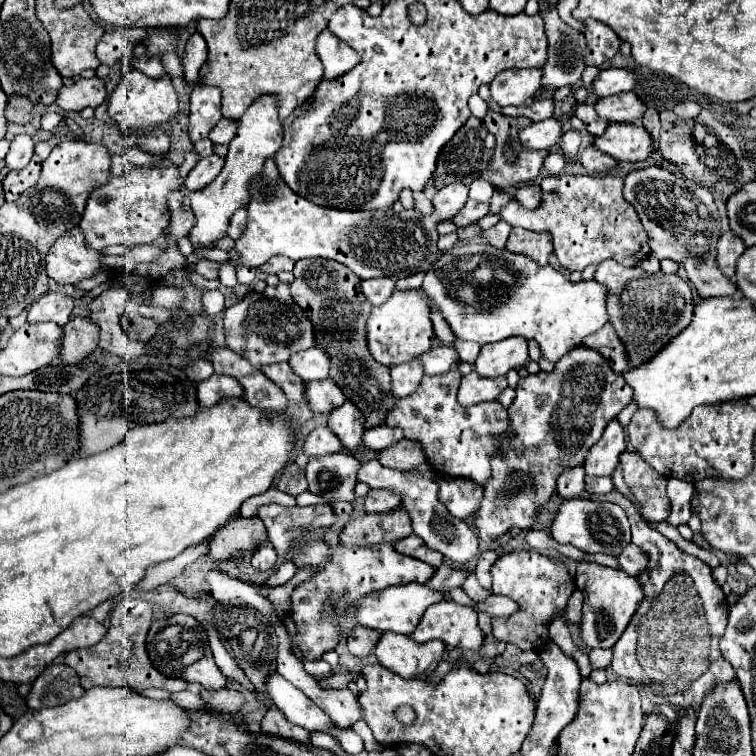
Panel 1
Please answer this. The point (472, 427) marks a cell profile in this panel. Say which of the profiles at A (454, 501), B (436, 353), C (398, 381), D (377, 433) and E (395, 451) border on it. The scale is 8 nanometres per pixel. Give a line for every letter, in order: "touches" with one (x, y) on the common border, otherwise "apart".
A: touches (461, 477)
B: touches (441, 374)
C: touches (415, 388)
D: touches (397, 426)
E: touches (419, 445)

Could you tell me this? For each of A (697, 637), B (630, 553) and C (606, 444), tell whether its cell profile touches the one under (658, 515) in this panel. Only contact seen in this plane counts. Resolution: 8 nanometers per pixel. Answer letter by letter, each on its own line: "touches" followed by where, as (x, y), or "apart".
A: touches (634, 505)
B: apart
C: touches (617, 462)

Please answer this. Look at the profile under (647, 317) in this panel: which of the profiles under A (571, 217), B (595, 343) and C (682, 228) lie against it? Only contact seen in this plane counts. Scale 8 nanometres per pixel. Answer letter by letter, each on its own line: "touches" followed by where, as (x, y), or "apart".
A: touches (619, 263)
B: touches (621, 341)
C: touches (691, 287)

